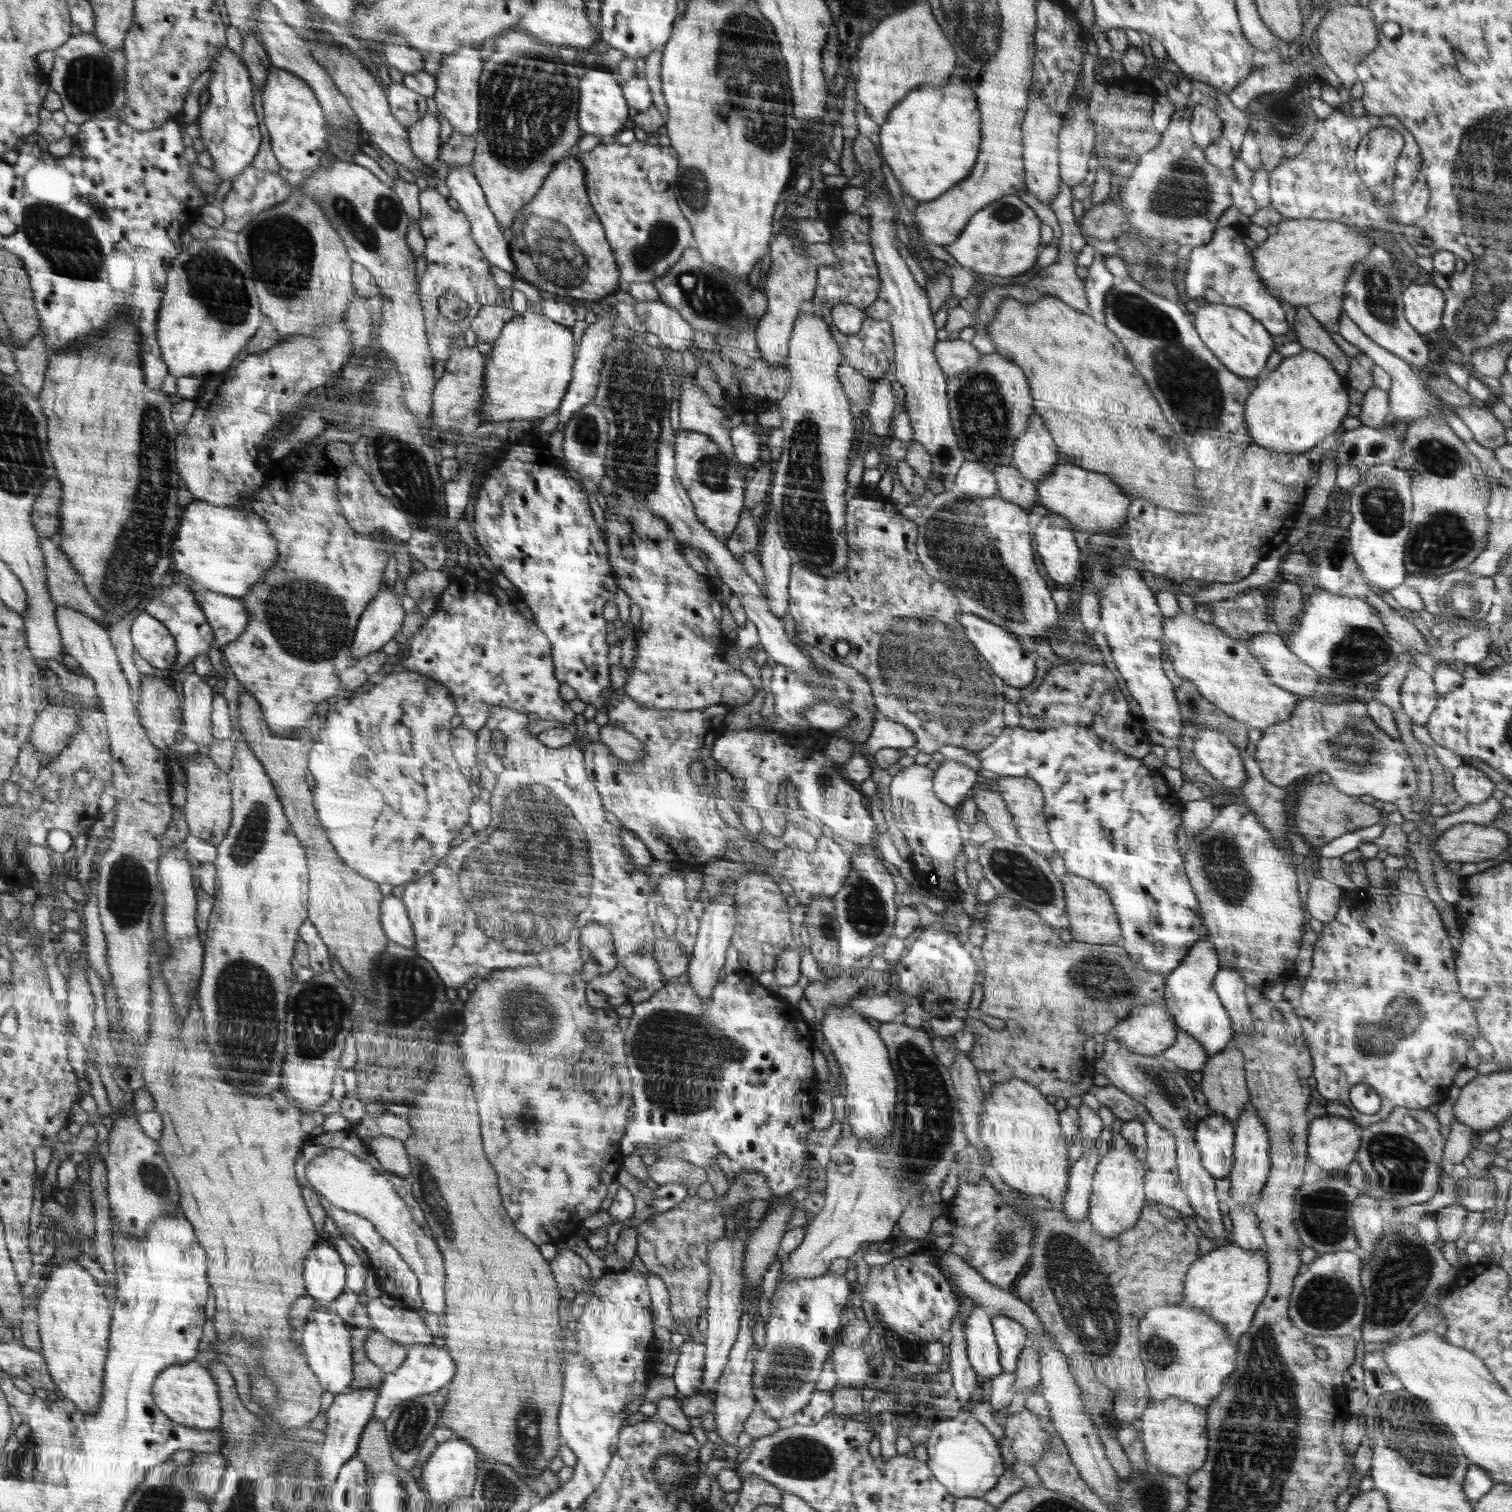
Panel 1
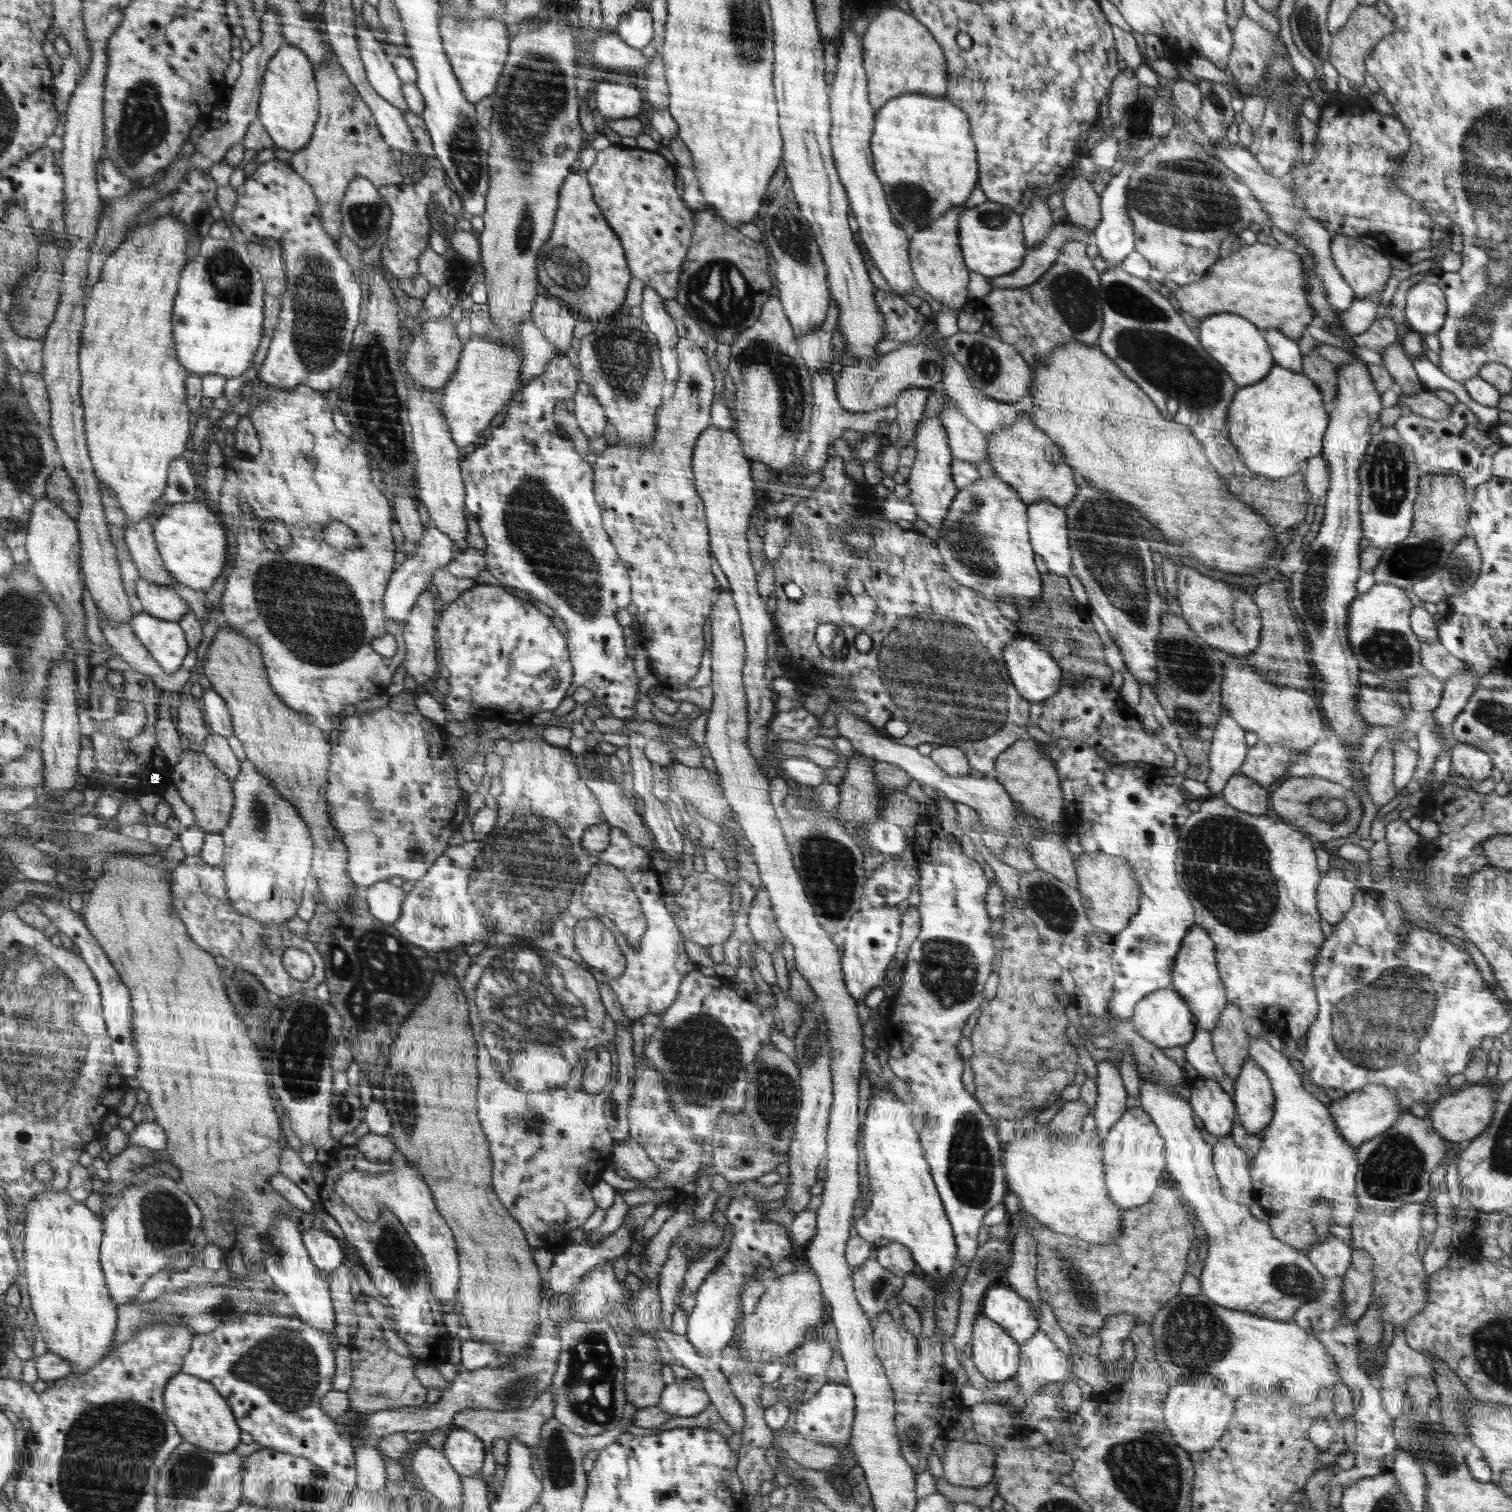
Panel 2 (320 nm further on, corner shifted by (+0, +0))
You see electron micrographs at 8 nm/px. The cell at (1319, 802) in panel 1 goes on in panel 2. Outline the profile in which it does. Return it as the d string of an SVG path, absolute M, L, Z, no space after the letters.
M1310 777L1288 778L1272 794L1271 814L1297 828L1306 836L1316 838L1320 843L1348 837L1358 830L1362 820L1363 807L1359 796L1350 790L1347 783Z

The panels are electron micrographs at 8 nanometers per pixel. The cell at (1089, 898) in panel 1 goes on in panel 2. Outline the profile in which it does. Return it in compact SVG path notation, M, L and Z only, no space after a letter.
M1084 852L1076 857L1075 862L1079 884L1077 889L1079 890L1080 900L1082 900L1082 908L1096 928L1100 928L1100 930L1113 936L1122 932L1128 926L1130 919L1138 913L1138 905L1140 905L1140 883L1137 883L1137 878L1133 875L1133 868L1125 862L1127 860L1119 856L1094 855Z

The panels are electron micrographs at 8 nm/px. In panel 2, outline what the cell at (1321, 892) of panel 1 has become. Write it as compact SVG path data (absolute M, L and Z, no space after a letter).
M1335 866L1322 875L1316 891L1316 908L1321 920L1331 925L1340 922L1352 909L1357 889L1352 880L1346 879L1342 868Z

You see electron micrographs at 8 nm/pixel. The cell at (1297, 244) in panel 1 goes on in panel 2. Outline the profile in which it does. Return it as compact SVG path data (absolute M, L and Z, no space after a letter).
M1260 242L1244 247L1236 246L1230 256L1218 259L1210 267L1206 278L1192 284L1182 285L1176 292L1171 293L1171 298L1176 306L1180 306L1178 312L1188 312L1194 318L1202 320L1206 316L1216 315L1217 313L1233 313L1252 322L1262 332L1270 328L1278 329L1284 336L1298 342L1304 329L1316 322L1316 315L1314 315L1312 306L1308 303L1304 269L1304 257L1300 255L1297 249L1287 250L1281 245L1272 246Z

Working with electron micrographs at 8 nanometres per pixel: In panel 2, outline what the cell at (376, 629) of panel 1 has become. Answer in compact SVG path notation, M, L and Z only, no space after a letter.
M430 525L425 527L422 541L418 550L408 555L406 561L396 568L390 582L387 584L386 594L383 596L384 612L390 620L404 622L411 614L412 608L419 600L419 596L431 587L431 580L435 572L447 565L457 554L456 545L451 537L441 529Z

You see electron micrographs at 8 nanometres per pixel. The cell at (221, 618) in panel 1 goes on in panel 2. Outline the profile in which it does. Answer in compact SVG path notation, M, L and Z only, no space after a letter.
M151 519L125 527L124 542L142 579L166 585L177 582L167 571L155 543Z

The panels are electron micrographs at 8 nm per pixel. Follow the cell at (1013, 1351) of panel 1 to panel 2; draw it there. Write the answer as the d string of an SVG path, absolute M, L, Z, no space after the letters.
M1003 1281L991 1286L984 1297L984 1317L1003 1326L1020 1346L1039 1330L1039 1320L1036 1320L1032 1306Z

